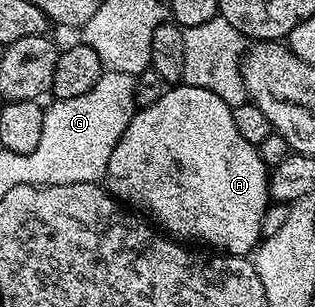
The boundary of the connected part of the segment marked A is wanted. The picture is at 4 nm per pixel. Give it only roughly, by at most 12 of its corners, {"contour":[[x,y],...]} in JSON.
{"contour":[[177,83],[134,112],[107,189],[170,238],[263,240],[270,170]]}

